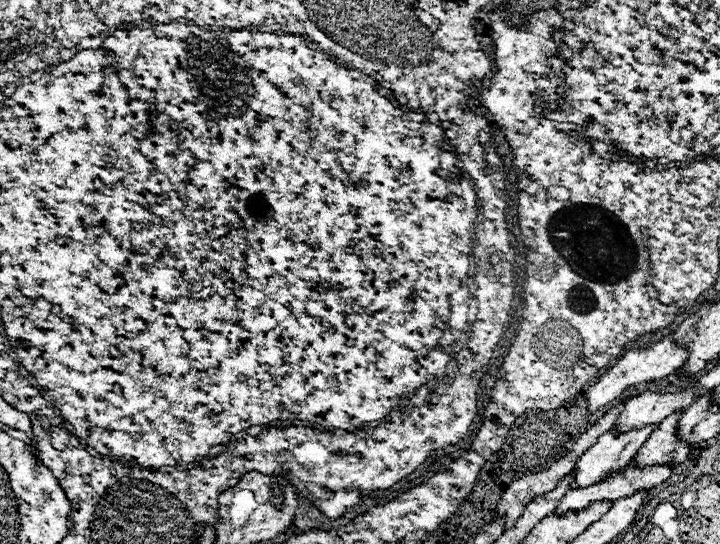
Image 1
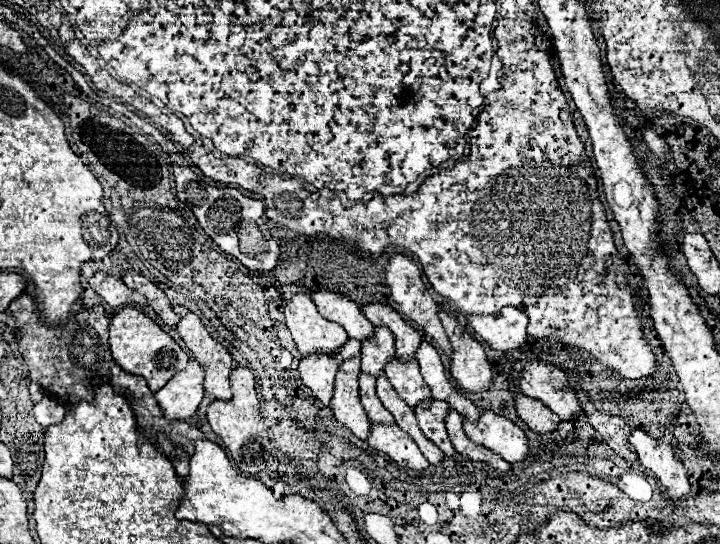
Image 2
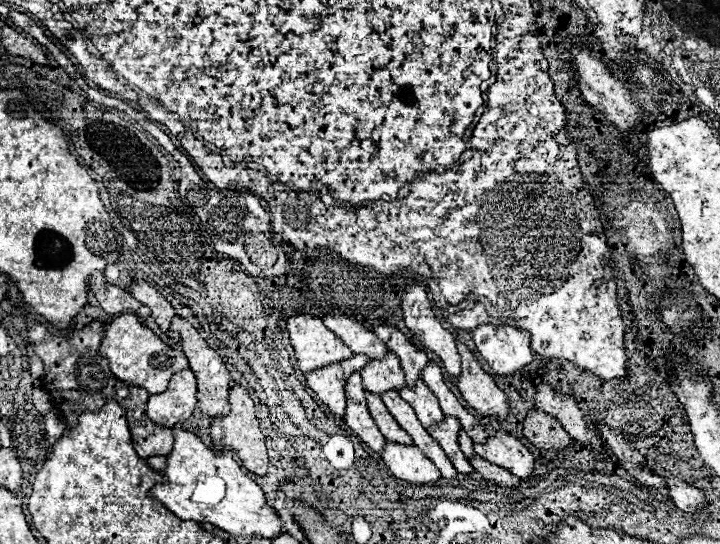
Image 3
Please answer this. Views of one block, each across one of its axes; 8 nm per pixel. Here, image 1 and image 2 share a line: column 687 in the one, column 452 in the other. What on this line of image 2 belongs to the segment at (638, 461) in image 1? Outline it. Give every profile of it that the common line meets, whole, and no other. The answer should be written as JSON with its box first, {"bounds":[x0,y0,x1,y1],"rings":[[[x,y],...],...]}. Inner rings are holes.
{"bounds":[414,400,456,458],"rings":[[[432,400],[432,402],[424,402],[420,406],[414,408],[416,412],[416,418],[418,418],[418,424],[422,428],[422,432],[426,434],[428,440],[432,440],[448,458],[454,458],[456,450],[448,438],[448,432],[446,432],[446,416],[450,412],[450,406],[448,404],[442,404],[438,400]]]}

